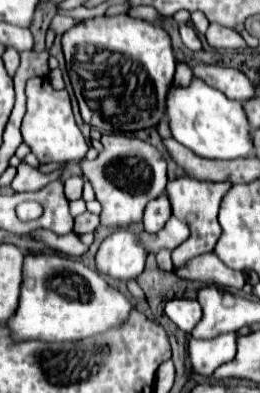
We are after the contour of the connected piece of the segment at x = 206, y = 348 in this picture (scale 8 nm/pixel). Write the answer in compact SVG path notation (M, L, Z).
M221 333L213 339L189 339L191 365L201 375L213 375L213 371L231 361L237 351L237 333Z

